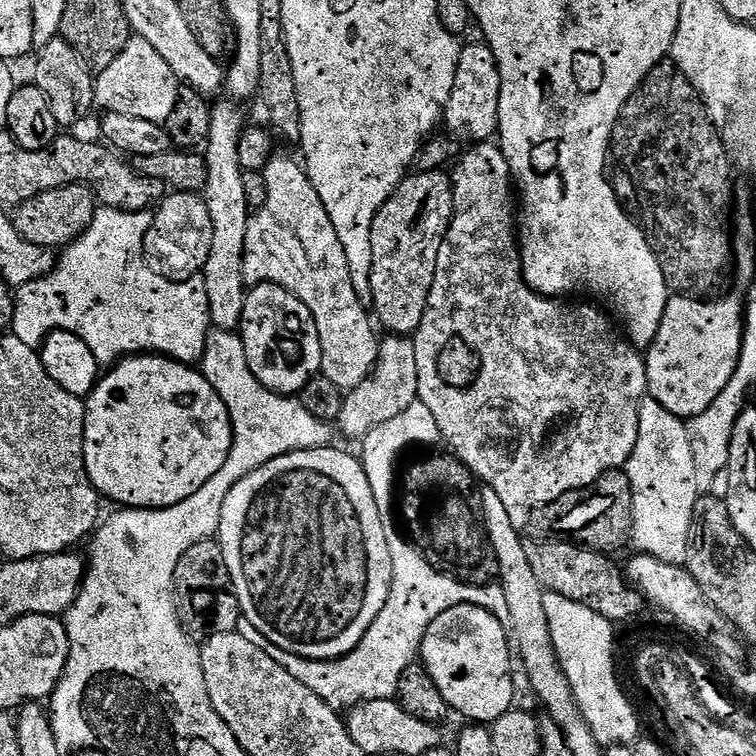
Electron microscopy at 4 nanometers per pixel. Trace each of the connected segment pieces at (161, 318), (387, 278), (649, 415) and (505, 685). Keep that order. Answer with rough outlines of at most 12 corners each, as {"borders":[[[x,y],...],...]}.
{"borders":[[[92,236],[14,296],[10,332],[195,365],[207,290],[92,260]],[[444,170],[408,174],[372,226],[372,304],[415,333],[451,208]],[[640,405],[626,465],[637,553],[679,565],[700,500],[683,419]],[[465,602],[428,627],[422,663],[453,713],[513,711],[509,629]]]}

